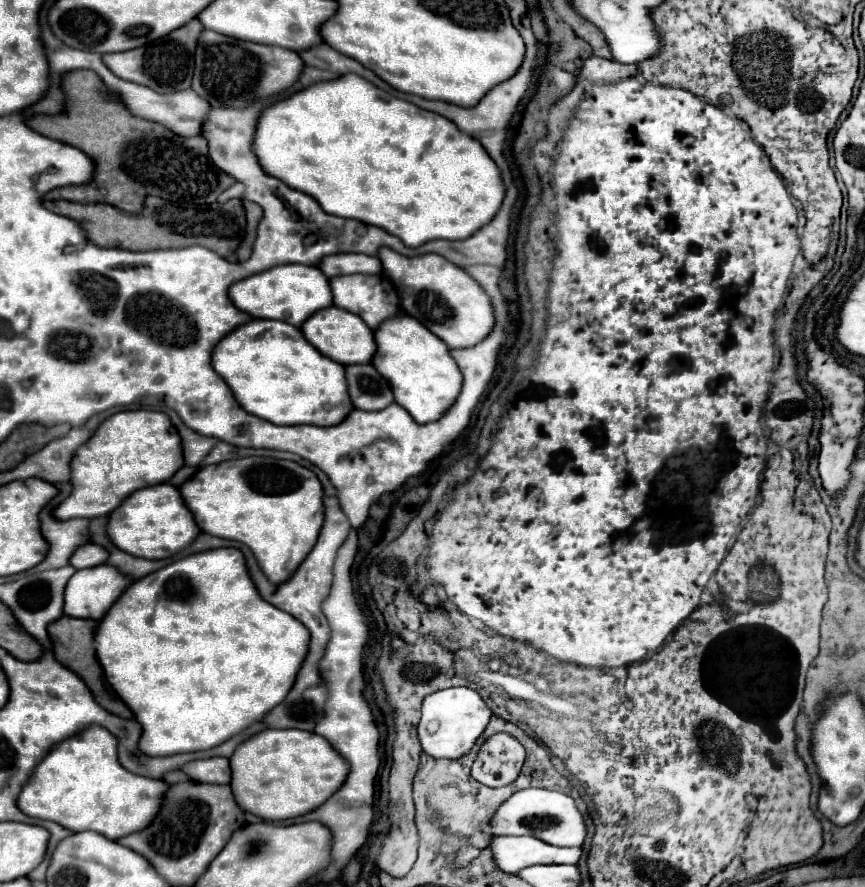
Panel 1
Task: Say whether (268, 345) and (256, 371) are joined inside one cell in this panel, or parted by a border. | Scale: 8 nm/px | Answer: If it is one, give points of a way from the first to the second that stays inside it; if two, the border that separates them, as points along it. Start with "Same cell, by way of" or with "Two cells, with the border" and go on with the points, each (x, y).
Same cell, by way of (263, 369)

